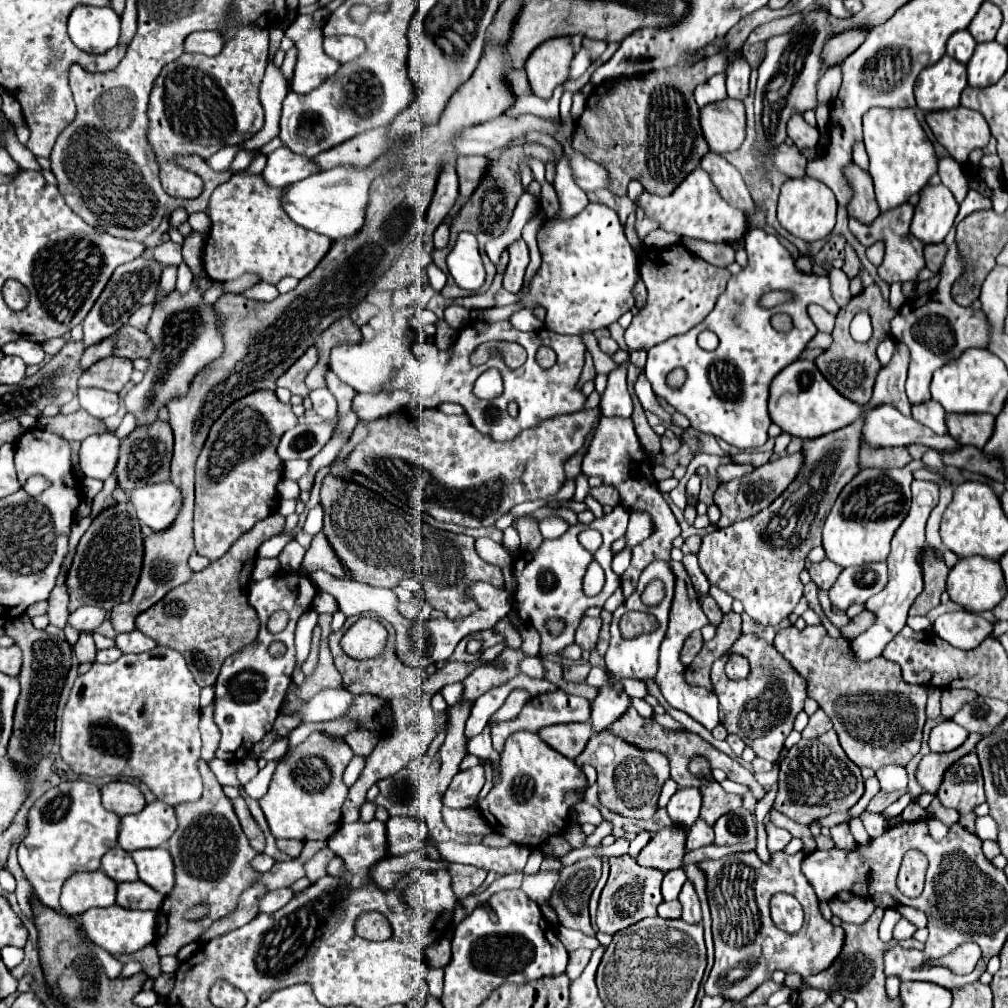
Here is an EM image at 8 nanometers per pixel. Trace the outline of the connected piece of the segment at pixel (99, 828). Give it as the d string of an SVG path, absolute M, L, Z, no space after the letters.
M86 781L60 783L52 789L48 789L40 799L36 799L30 813L28 813L28 835L18 845L18 861L20 861L20 867L26 875L26 879L32 883L38 899L44 905L58 911L60 909L58 897L60 897L62 883L76 871L100 869L102 855L106 851L110 851L112 847L116 847L118 825L120 825L120 817L116 813L106 811L100 803L100 789L92 783L86 783Z

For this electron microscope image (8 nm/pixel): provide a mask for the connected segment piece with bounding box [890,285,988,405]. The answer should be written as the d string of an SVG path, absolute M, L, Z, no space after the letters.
M950 285L940 291L932 291L918 299L908 299L896 317L892 319L892 339L910 349L910 367L906 381L906 395L912 405L930 401L930 379L932 373L946 363L958 359L970 347L988 345L988 323L982 311L972 311L970 307L960 307L950 299Z

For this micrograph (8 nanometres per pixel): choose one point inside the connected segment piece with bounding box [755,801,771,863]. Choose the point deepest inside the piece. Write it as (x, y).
(761, 849)

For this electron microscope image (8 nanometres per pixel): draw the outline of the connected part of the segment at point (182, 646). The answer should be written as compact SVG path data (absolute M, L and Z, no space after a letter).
M272 513L258 521L252 531L232 543L232 549L228 549L224 557L210 563L204 571L194 573L188 583L172 589L164 599L136 617L138 631L154 639L158 645L176 649L184 655L192 665L192 675L200 687L214 685L222 661L256 639L260 621L248 605L248 583L252 577L250 563L254 565L256 551L266 539L282 533L284 523L286 519L280 513Z

